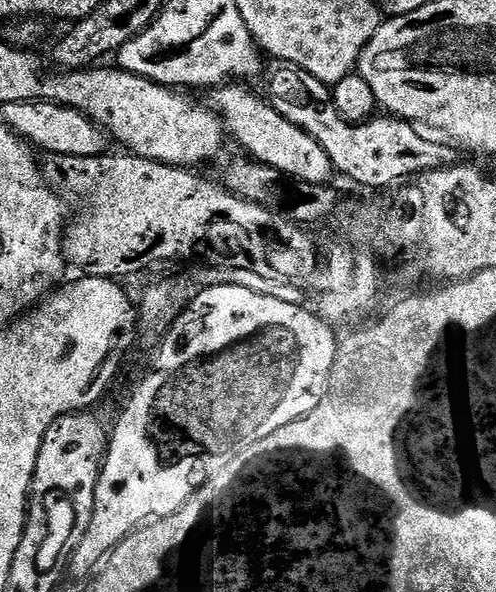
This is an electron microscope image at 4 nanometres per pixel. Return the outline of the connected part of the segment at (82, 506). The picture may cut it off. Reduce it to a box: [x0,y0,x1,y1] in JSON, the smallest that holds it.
[32,413,110,533]

